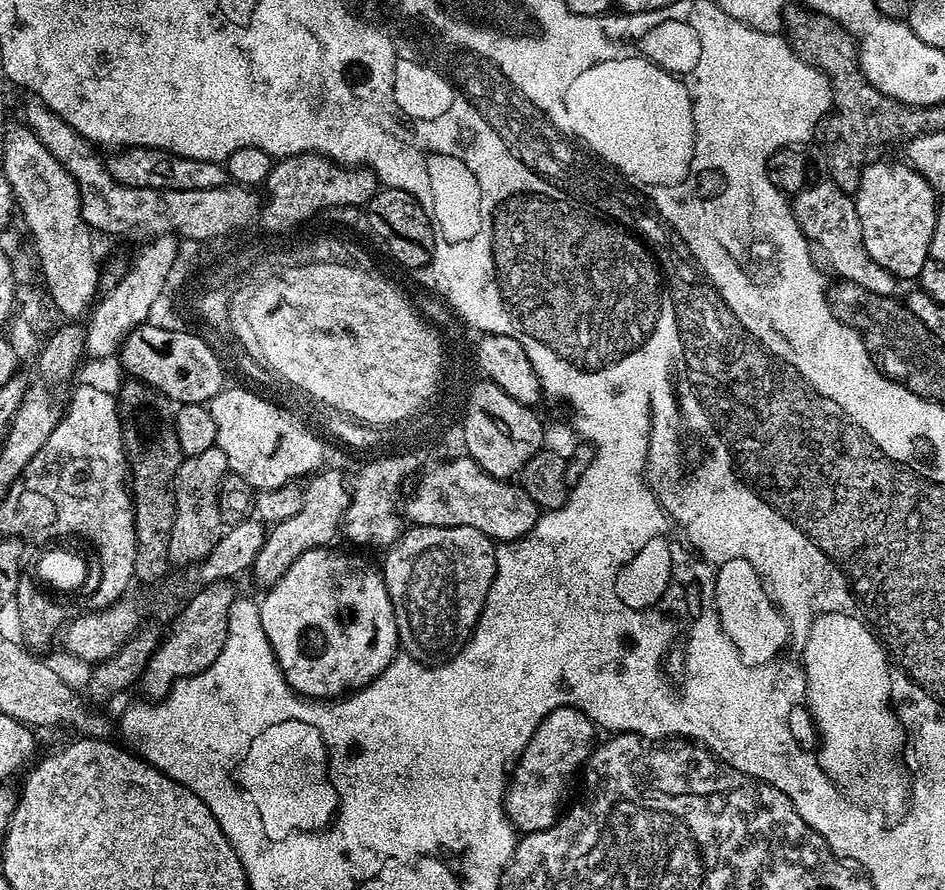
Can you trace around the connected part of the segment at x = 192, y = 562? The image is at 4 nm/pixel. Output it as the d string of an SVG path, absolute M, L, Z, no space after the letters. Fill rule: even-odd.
M215 446L210 450L202 450L202 454L184 456L181 459L178 470L172 475L172 497L176 503L176 517L174 530L170 530L168 559L173 565L195 566L199 564L220 541L225 525L218 510L218 494L220 481L228 473L226 454L222 454L222 450Z

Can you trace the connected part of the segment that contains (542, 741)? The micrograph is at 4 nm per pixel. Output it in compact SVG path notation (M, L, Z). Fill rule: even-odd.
M576 708L554 710L534 730L530 742L516 757L510 772L508 791L504 794L504 815L517 833L544 832L561 815L559 800L563 798L572 775L588 763L594 747L594 725L585 712Z

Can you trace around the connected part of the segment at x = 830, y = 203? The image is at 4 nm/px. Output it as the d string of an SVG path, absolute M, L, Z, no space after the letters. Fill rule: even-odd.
M809 183L802 191L795 193L790 200L792 213L804 235L813 245L816 244L828 255L836 276L864 286L874 294L888 298L898 285L897 277L891 276L885 268L878 266L862 242L862 222L858 222L855 199L834 183Z

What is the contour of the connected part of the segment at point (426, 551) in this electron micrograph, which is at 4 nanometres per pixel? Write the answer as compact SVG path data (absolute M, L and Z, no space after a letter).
M436 525L417 527L416 532L401 535L400 539L387 549L388 556L382 563L382 575L386 590L396 615L396 629L403 655L414 658L422 664L435 666L452 659L464 648L478 618L484 609L486 594L496 573L496 549L493 539L470 526L451 525L439 528Z

